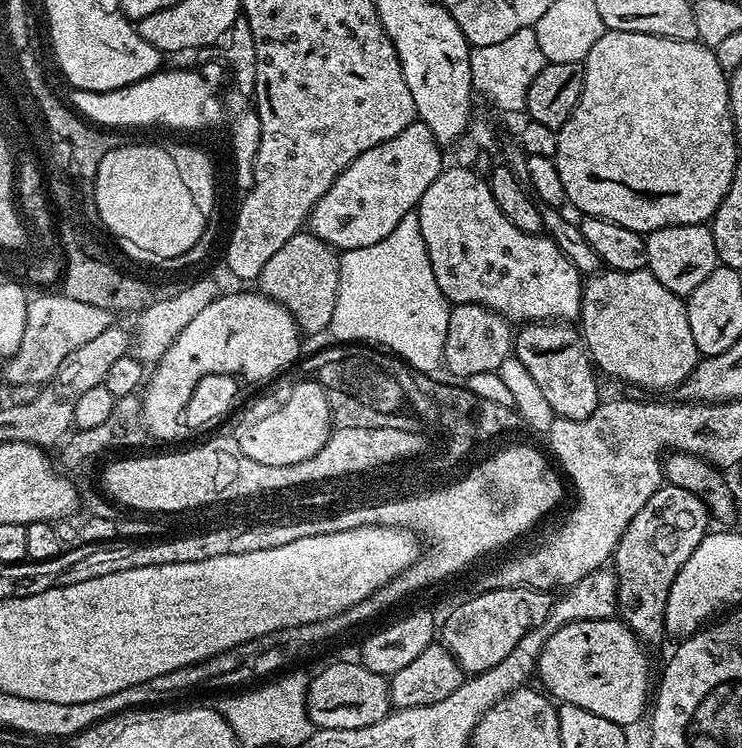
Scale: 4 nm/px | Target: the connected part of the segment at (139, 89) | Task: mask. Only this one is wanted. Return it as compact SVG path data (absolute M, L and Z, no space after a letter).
M161 70L132 83L130 86L108 92L86 92L73 88L68 92L67 103L81 117L93 125L110 130L125 130L124 128L136 126L164 126L176 130L198 130L207 126L207 108L212 102L205 80L198 73L190 70Z

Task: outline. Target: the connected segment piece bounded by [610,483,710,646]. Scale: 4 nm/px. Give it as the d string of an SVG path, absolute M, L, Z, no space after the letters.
M669 483L660 487L626 526L610 561L616 574L616 607L622 623L645 645L665 639L664 615L670 586L709 531L710 517L702 498Z

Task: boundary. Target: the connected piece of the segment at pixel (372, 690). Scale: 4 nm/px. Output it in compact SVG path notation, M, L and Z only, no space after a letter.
M359 661L334 662L312 676L307 690L309 721L324 729L361 729L374 725L392 710L387 677L375 674Z

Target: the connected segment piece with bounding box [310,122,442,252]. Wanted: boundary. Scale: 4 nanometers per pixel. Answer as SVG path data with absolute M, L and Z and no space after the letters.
M414 122L378 146L370 146L334 182L312 208L310 231L331 248L349 252L362 246L382 242L406 214L420 203L426 186L438 178L442 145L430 134L430 126Z

